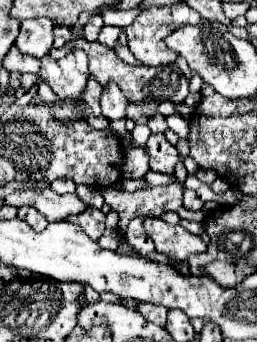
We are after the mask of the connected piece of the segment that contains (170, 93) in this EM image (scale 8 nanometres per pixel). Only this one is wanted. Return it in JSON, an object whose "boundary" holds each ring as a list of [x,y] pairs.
{"boundary":[[[83,37],[69,41],[69,43],[63,45],[61,49],[51,49],[49,55],[51,55],[53,59],[61,59],[61,57],[65,57],[67,53],[71,53],[73,49],[83,49],[83,51],[87,53],[87,57],[89,57],[89,71],[91,71],[91,75],[93,75],[103,87],[107,87],[109,83],[115,83],[115,85],[123,91],[123,95],[127,97],[127,101],[131,101],[131,103],[141,103],[141,101],[145,101],[145,103],[149,103],[149,101],[161,103],[161,101],[165,101],[165,99],[169,99],[171,103],[181,103],[181,101],[185,101],[185,97],[189,95],[189,91],[187,91],[189,81],[183,77],[183,73],[179,71],[177,65],[171,63],[171,65],[161,65],[161,67],[145,67],[145,65],[141,65],[141,67],[131,67],[131,65],[123,63],[123,61],[115,55],[113,49],[109,49],[109,47],[101,45],[101,43],[89,43],[89,41],[83,39]]]}

